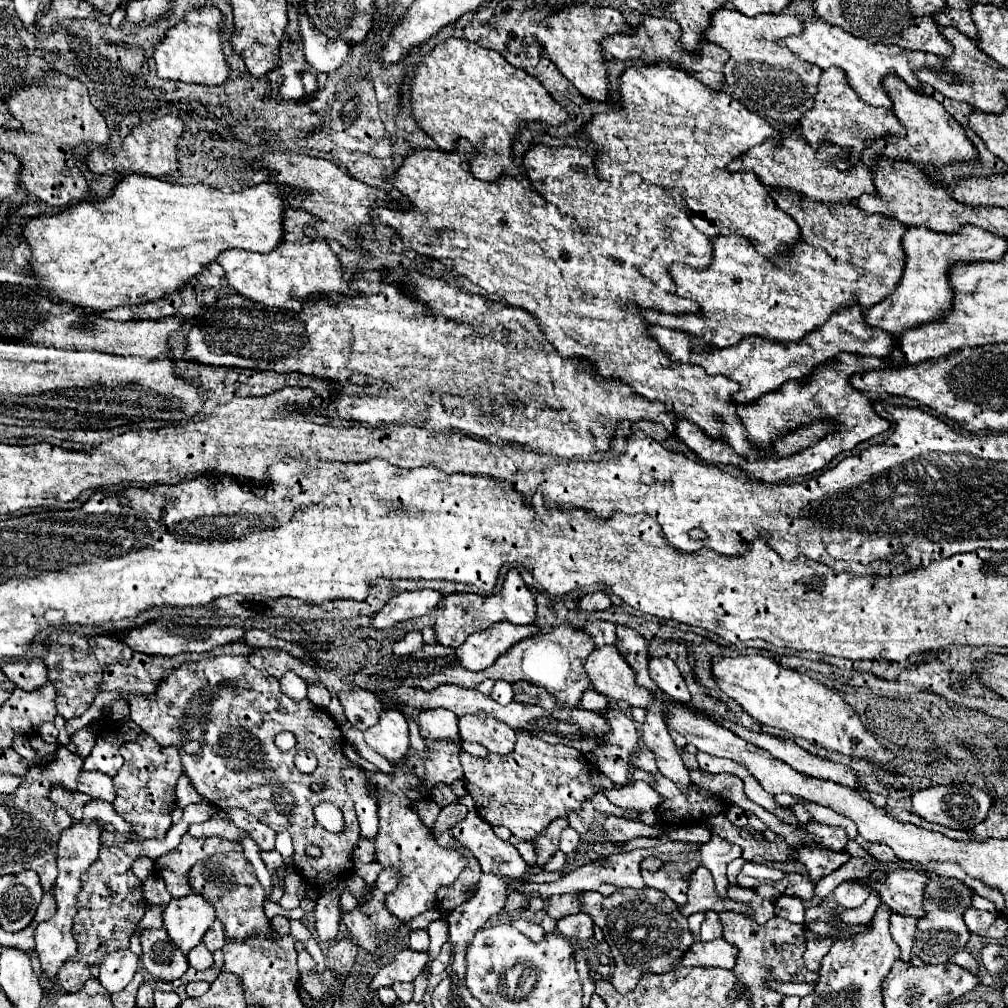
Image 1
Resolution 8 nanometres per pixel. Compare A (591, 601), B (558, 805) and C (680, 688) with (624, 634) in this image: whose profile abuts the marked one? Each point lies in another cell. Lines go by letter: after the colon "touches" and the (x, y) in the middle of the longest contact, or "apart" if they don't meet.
A: apart
B: apart
C: touches (652, 679)

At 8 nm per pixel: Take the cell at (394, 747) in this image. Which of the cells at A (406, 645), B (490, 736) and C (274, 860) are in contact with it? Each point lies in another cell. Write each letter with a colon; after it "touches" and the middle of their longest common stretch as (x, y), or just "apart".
A: apart
B: apart
C: apart

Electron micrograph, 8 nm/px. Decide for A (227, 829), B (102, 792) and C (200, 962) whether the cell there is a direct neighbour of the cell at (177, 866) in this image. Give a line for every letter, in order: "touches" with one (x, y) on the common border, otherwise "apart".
A: touches (213, 836)
B: apart
C: apart

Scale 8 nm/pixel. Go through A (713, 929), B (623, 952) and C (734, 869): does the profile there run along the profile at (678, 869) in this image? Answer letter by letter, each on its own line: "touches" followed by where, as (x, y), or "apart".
A: apart
B: touches (664, 893)
C: apart

